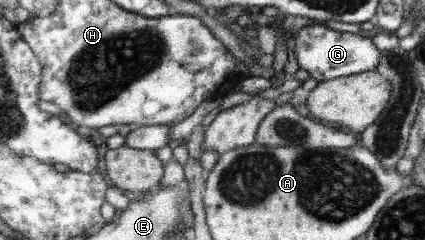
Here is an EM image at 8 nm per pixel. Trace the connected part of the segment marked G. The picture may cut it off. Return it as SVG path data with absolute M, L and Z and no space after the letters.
M316 22L298 32L289 34L294 40L295 56L300 68L307 70L317 82L339 76L350 76L370 70L377 70L381 51L365 33L337 32Z

